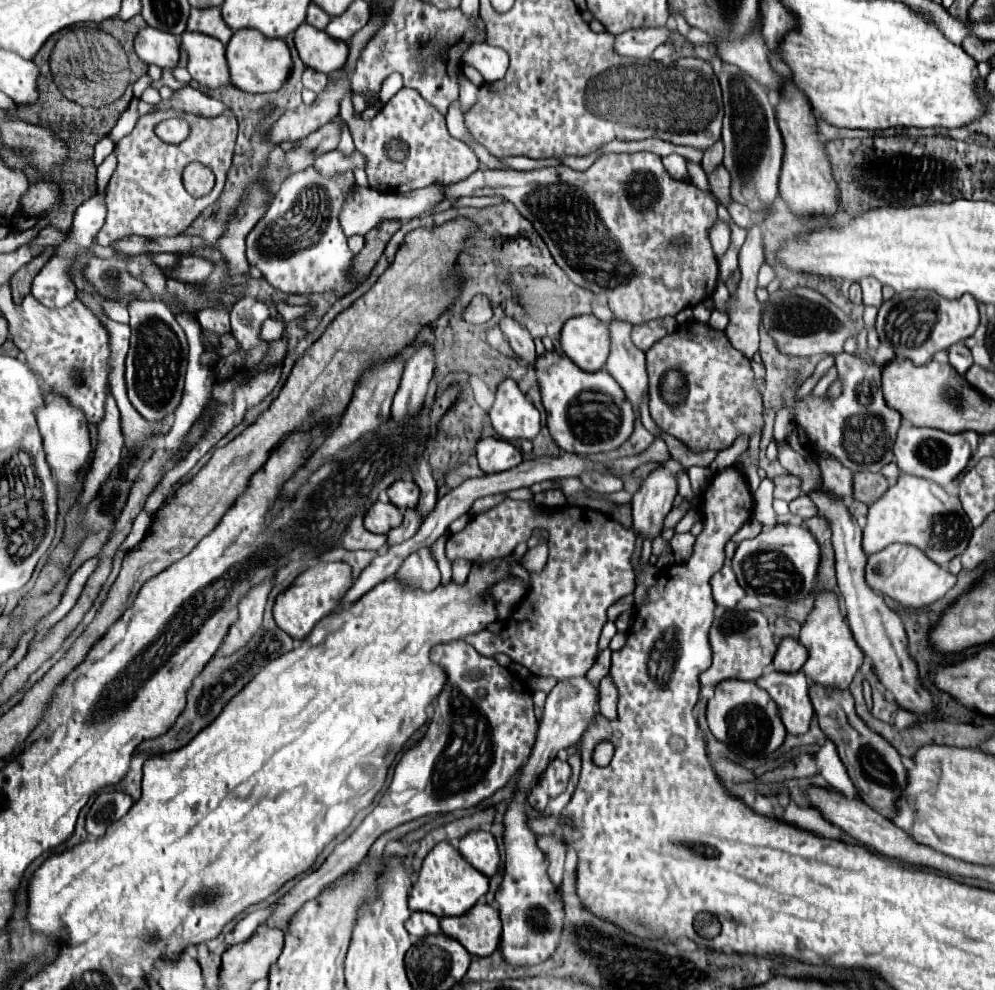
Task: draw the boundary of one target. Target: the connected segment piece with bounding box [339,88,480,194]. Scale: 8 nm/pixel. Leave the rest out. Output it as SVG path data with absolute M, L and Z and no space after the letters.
M412 88L398 90L372 120L356 118L348 94L340 102L339 115L350 126L356 150L366 158L364 170L374 190L404 194L432 186L432 182L446 186L468 178L480 168L476 154L464 142L450 136L444 116Z

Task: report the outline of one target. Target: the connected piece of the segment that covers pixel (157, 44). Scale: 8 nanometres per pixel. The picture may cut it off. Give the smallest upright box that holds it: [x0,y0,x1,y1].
[134,26,180,68]

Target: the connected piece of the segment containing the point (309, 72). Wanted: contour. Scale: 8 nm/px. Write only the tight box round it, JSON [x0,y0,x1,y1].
[302,68,328,94]

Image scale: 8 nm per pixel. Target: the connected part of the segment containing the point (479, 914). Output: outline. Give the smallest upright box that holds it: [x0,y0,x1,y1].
[440,902,500,956]

